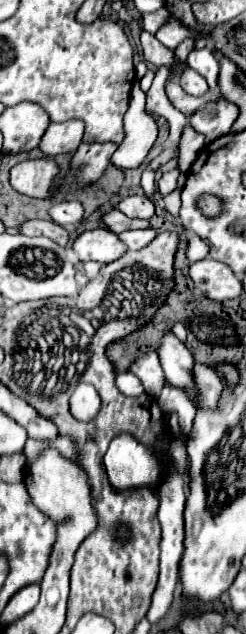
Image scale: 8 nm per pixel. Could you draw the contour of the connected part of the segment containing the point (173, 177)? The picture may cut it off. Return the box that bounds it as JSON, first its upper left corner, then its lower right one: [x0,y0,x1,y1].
[158,167,180,197]

